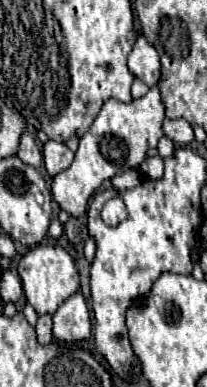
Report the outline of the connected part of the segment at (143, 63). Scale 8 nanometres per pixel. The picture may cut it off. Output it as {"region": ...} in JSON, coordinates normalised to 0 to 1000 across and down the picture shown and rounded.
{"region":[[[676,93],[647,114],[647,129],[618,145],[618,176],[628,186],[705,212],[715,225],[754,222],[773,212],[773,145],[696,93]]]}

